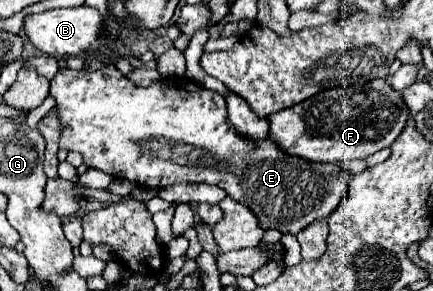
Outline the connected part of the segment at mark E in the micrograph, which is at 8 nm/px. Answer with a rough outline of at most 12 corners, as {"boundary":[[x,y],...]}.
{"boundary":[[60,70],[60,146],[150,188],[220,186],[296,236],[344,164],[238,136],[194,80]]}

